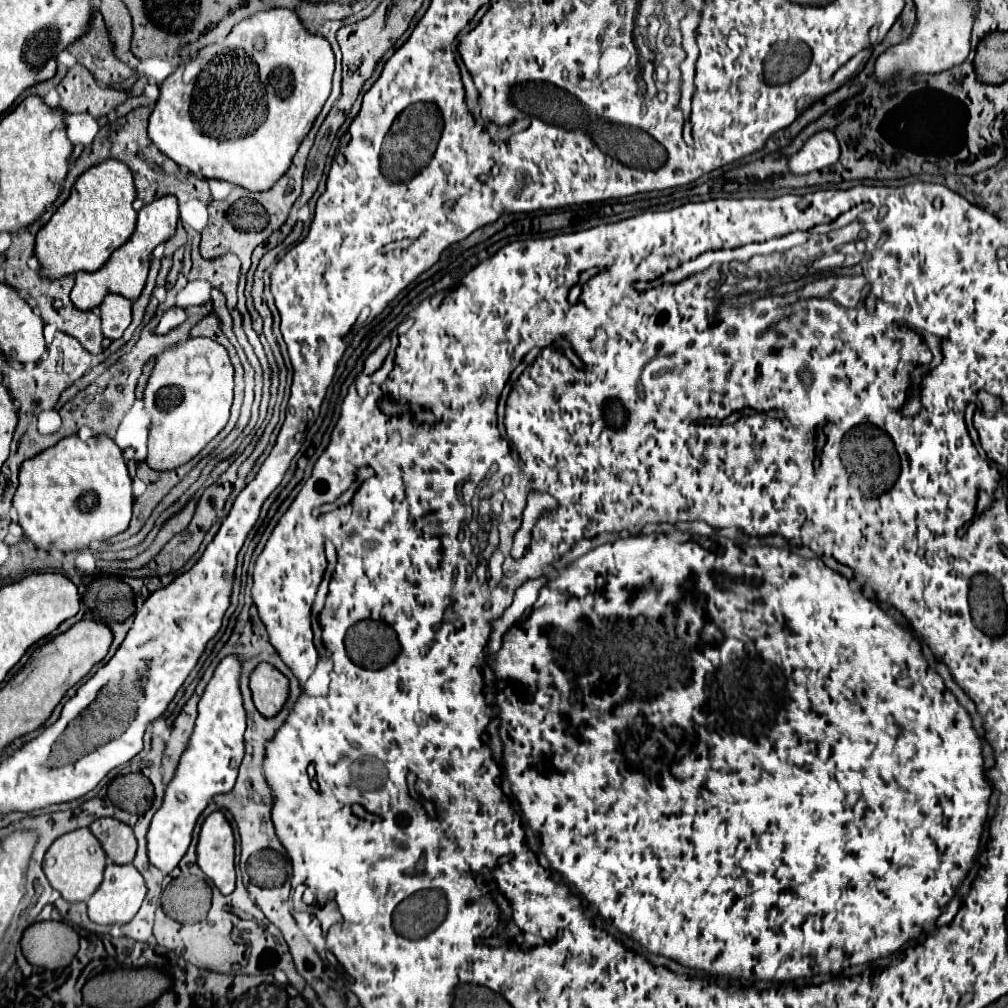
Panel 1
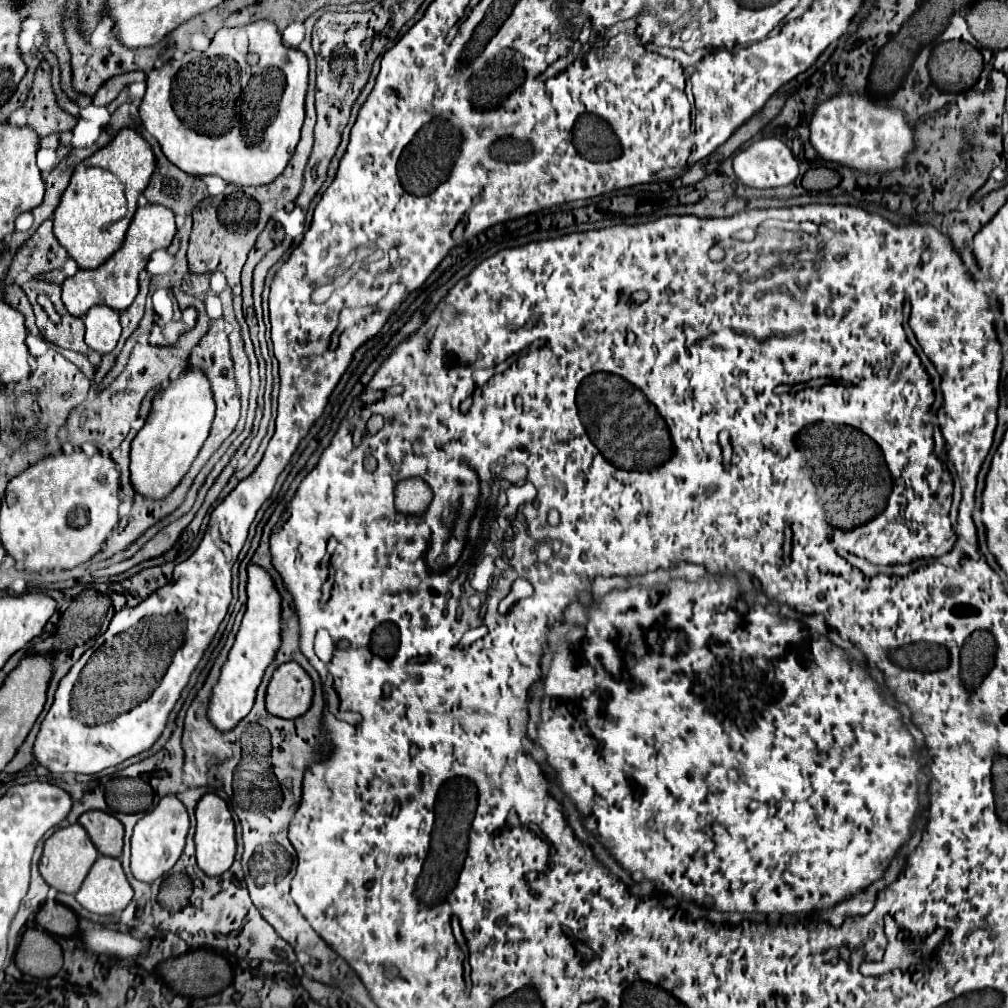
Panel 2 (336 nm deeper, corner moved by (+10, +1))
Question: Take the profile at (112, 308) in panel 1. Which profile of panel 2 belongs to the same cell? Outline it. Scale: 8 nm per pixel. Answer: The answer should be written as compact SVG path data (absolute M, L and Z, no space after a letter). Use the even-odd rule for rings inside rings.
M94 305L84 315L84 325L86 325L86 343L90 349L98 351L100 355L114 351L122 333L118 311L106 305Z

